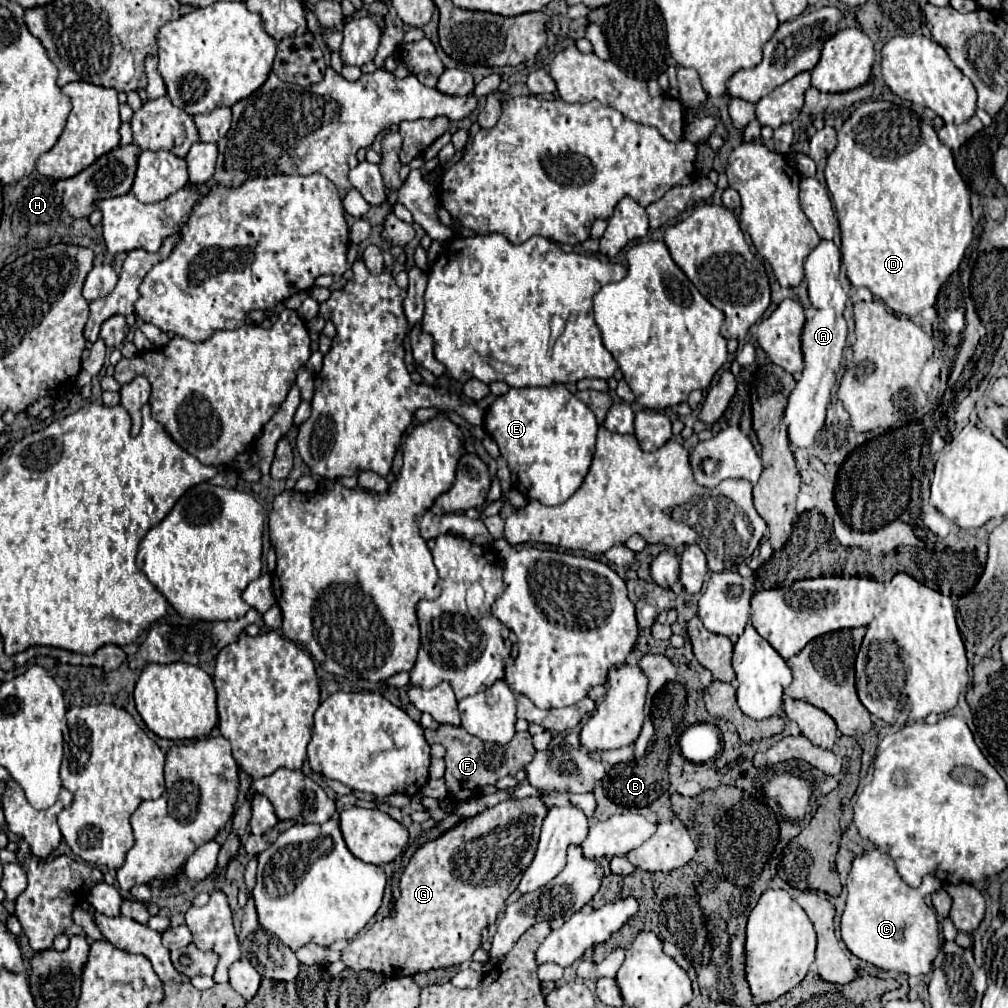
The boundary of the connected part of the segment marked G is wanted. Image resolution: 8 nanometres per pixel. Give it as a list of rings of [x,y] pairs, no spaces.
[[[527,797],[527,799],[507,799],[497,803],[491,809],[485,809],[483,813],[475,815],[475,817],[467,817],[463,823],[459,823],[459,827],[453,827],[451,831],[445,831],[441,837],[425,843],[421,849],[415,851],[415,855],[411,857],[411,861],[405,867],[405,873],[401,877],[401,897],[393,903],[393,915],[385,917],[381,921],[375,921],[365,933],[359,933],[343,951],[341,951],[341,961],[353,969],[353,971],[375,971],[381,973],[385,977],[405,977],[405,975],[415,975],[419,971],[431,971],[431,969],[441,969],[441,967],[451,967],[451,965],[461,965],[471,961],[471,955],[479,949],[481,945],[481,933],[485,927],[489,927],[491,923],[495,923],[501,907],[505,905],[505,899],[517,889],[523,873],[527,871],[527,867],[531,865],[531,859],[535,855],[537,849],[537,839],[539,839],[539,827],[543,823],[547,815],[547,807],[543,805],[543,801],[539,797]]]

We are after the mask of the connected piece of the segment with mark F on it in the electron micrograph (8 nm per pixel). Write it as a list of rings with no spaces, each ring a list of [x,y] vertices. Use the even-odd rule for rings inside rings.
[[[439,725],[439,729],[435,729],[435,731],[425,729],[423,733],[425,733],[425,739],[427,739],[429,745],[441,743],[447,749],[447,755],[445,755],[445,763],[447,763],[445,785],[447,785],[449,799],[455,801],[455,803],[467,803],[477,795],[479,787],[483,789],[487,785],[495,785],[501,777],[515,775],[519,769],[525,769],[527,763],[535,755],[535,747],[531,743],[529,731],[517,733],[505,745],[485,743],[485,741],[475,739],[473,735],[469,735],[463,727],[455,727],[455,725]]]

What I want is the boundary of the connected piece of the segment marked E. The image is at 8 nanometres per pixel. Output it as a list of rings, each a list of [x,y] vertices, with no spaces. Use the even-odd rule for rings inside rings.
[[[565,385],[509,389],[485,413],[485,433],[499,445],[511,469],[513,487],[547,507],[565,503],[583,483],[597,443],[597,419]]]

